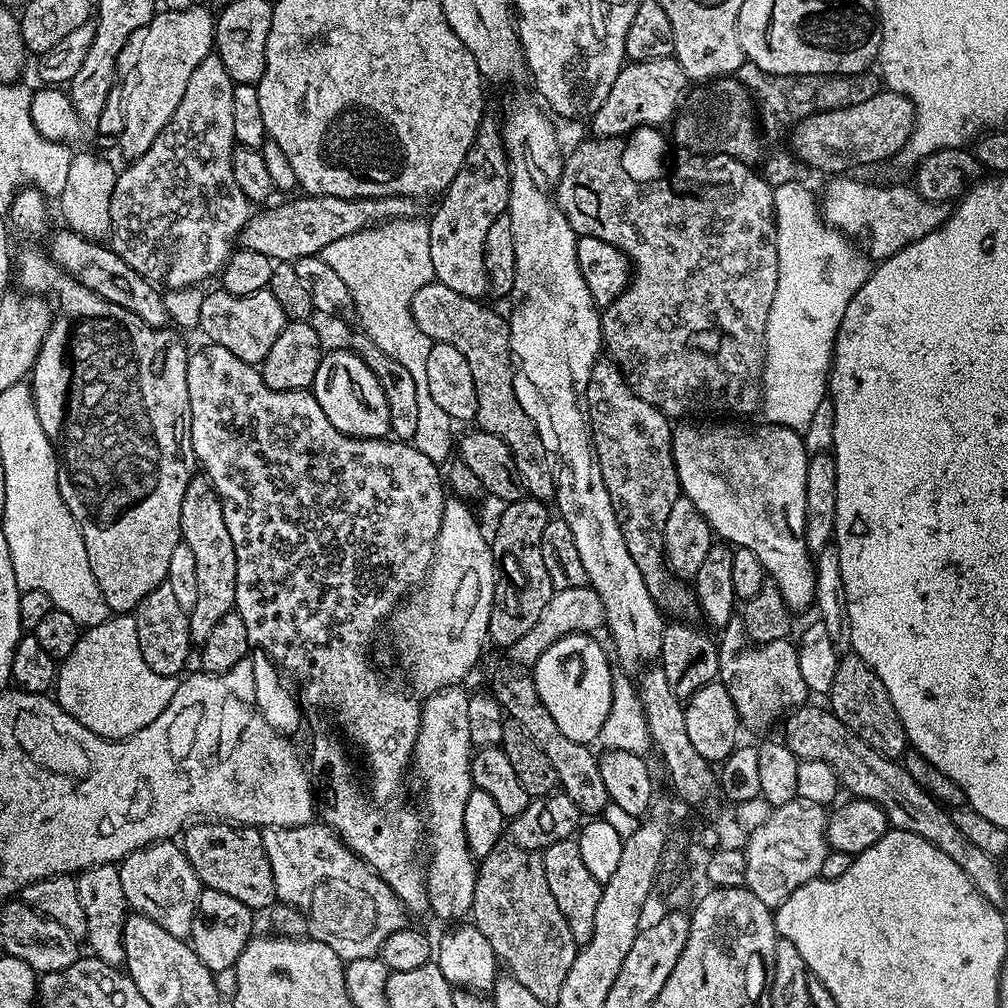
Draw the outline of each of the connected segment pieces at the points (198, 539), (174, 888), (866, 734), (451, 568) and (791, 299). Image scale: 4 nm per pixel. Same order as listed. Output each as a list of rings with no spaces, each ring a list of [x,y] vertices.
[[[203,474],[193,475],[186,486],[186,498],[182,500],[180,539],[194,554],[194,570],[198,573],[198,602],[188,614],[190,638],[193,645],[202,646],[206,638],[226,614],[236,606],[236,579],[238,578],[238,554],[234,554],[234,542],[230,530],[226,530],[226,518],[222,514],[220,496],[211,480]]]
[[[155,840],[124,857],[118,867],[129,909],[158,922],[166,934],[174,934],[174,938],[179,940],[188,940],[190,926],[194,926],[194,910],[198,906],[202,885],[183,847],[172,840]]]
[[[850,652],[838,662],[834,681],[828,693],[829,709],[860,740],[884,756],[901,757],[907,751],[905,730],[897,710],[890,700],[886,686],[859,655]]]
[[[445,499],[436,556],[426,582],[390,617],[392,636],[408,662],[411,687],[417,693],[431,694],[459,685],[471,674],[488,640],[497,575],[492,545],[475,516],[462,501]]]
[[[797,182],[794,184],[783,184],[782,186],[778,186],[777,188],[773,188],[772,190],[772,211],[776,213],[776,249],[778,250],[778,290],[774,290],[774,303],[770,306],[770,318],[766,320],[766,334],[764,335],[764,375],[762,377],[762,413],[764,412],[763,419],[767,421],[769,424],[777,424],[778,426],[782,426],[783,428],[789,428],[790,430],[794,430],[795,432],[799,432],[803,434],[807,427],[810,426],[810,418],[814,415],[814,410],[818,407],[818,402],[822,402],[826,393],[828,391],[828,374],[832,366],[832,351],[834,350],[834,346],[836,345],[836,335],[838,334],[838,326],[842,326],[842,314],[846,314],[846,306],[850,306],[850,298],[854,298],[854,294],[858,294],[858,290],[861,286],[866,282],[866,278],[868,277],[868,273],[870,271],[870,260],[867,255],[863,251],[860,252],[855,248],[855,243],[849,242],[843,232],[837,232],[835,228],[832,228],[828,224],[824,222],[824,217],[818,207],[817,197],[814,195],[812,197],[812,192],[808,188],[803,188],[803,183]]]

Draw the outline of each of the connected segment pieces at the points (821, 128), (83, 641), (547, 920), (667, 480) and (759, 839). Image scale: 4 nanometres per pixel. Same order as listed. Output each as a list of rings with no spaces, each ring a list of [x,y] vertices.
[[[881,90],[870,102],[858,102],[858,106],[846,106],[842,110],[819,112],[807,116],[791,129],[790,151],[801,165],[809,164],[827,174],[848,174],[851,168],[863,164],[880,164],[883,160],[899,157],[916,125],[916,111],[906,98],[897,92]]]
[[[116,614],[106,622],[87,629],[65,660],[59,661],[54,685],[54,699],[86,730],[105,740],[126,740],[138,734],[174,698],[178,680],[159,676],[146,666],[138,647],[138,626],[132,614]]]
[[[501,842],[490,850],[479,861],[474,886],[474,902],[470,913],[471,923],[486,936],[493,946],[497,961],[506,967],[507,975],[512,976],[538,1002],[546,1002],[554,1006],[558,1002],[558,994],[562,994],[562,982],[566,982],[566,974],[570,974],[570,966],[574,966],[574,958],[578,946],[574,942],[574,934],[570,934],[570,926],[566,926],[566,918],[562,918],[562,910],[558,910],[558,902],[554,902],[554,893],[546,882],[546,866],[541,853],[527,852],[511,842]]]
[[[598,362],[590,370],[590,382],[586,386],[584,399],[592,425],[592,441],[596,443],[598,466],[602,466],[602,478],[606,482],[606,490],[610,490],[610,502],[620,523],[622,538],[626,538],[626,550],[630,550],[630,558],[634,558],[638,571],[642,573],[646,590],[650,590],[650,598],[654,598],[665,617],[675,618],[680,622],[691,621],[691,616],[695,617],[698,612],[695,591],[689,585],[687,588],[684,585],[687,583],[681,579],[670,578],[668,562],[664,559],[666,517],[670,515],[670,506],[674,506],[676,499],[682,495],[672,453],[673,425],[664,413],[634,394],[634,390],[620,373],[620,368],[611,362]]]
[[[797,796],[786,806],[772,808],[769,816],[757,828],[747,833],[748,845],[744,848],[743,887],[766,902],[773,910],[780,907],[798,886],[811,884],[822,870],[828,852],[829,809],[810,798]]]

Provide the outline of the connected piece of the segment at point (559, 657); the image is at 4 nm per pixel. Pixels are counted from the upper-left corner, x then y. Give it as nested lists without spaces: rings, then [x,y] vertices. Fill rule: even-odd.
[[[589,633],[566,635],[548,647],[532,665],[535,688],[548,713],[566,737],[584,745],[599,739],[613,701],[614,668],[596,639]]]

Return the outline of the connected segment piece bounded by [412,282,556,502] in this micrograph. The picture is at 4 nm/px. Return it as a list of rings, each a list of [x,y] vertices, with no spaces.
[[[435,282],[422,286],[412,299],[412,313],[418,328],[437,344],[449,344],[462,350],[474,374],[474,390],[478,394],[475,423],[479,431],[489,432],[510,446],[514,464],[522,474],[525,493],[531,499],[545,502],[556,498],[556,469],[553,457],[542,442],[530,414],[522,410],[518,376],[514,371],[512,347],[508,341],[508,325],[503,315],[487,308],[480,300],[471,300]]]

